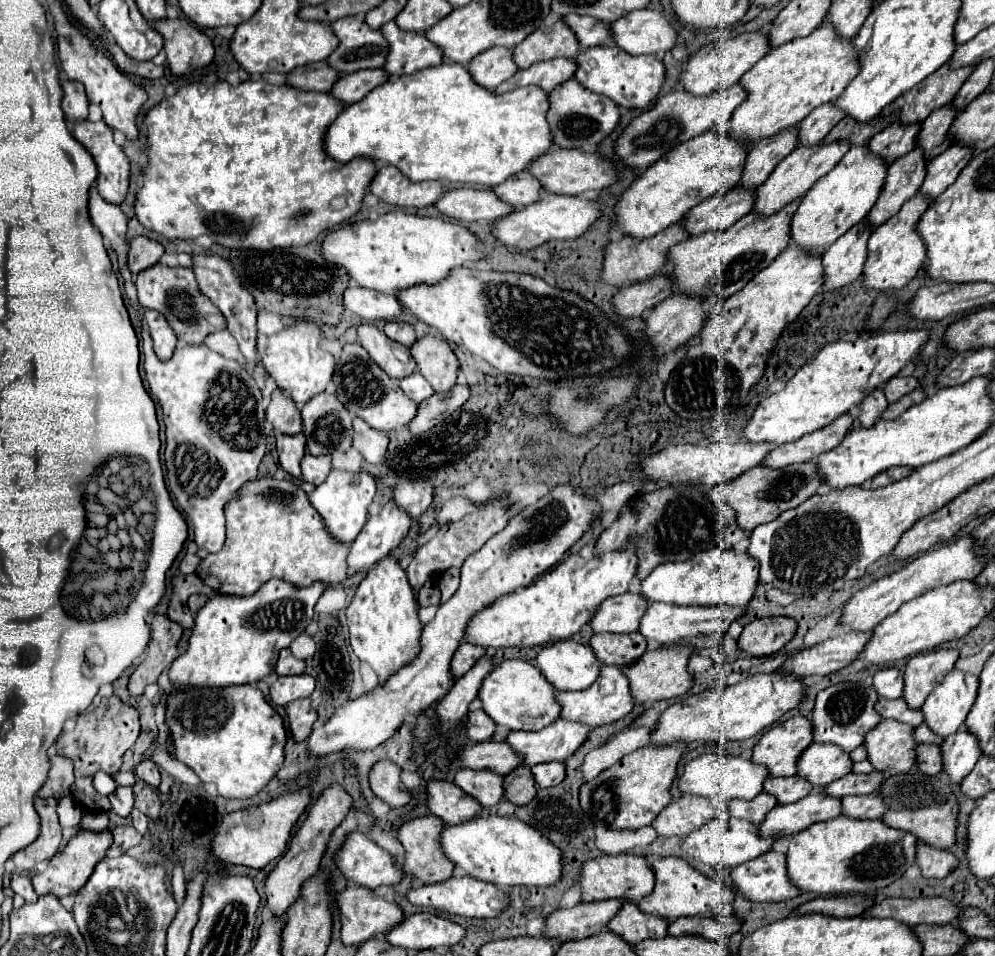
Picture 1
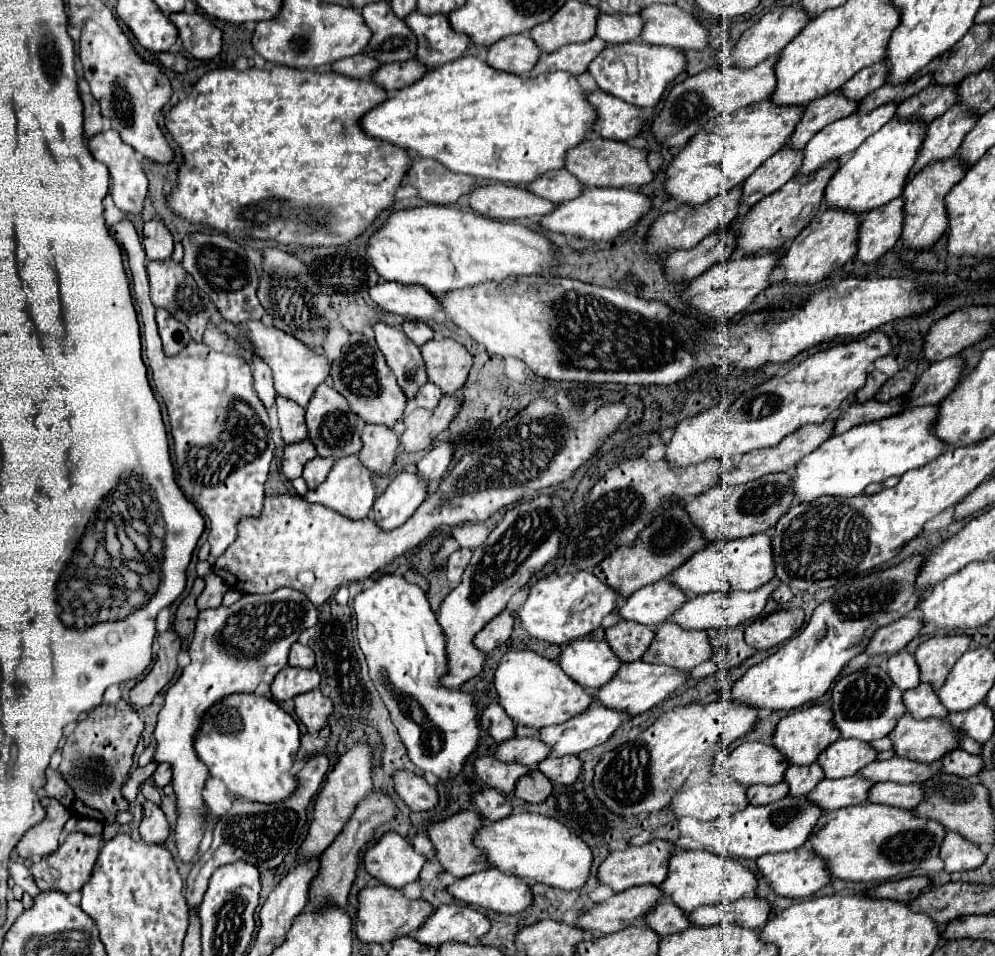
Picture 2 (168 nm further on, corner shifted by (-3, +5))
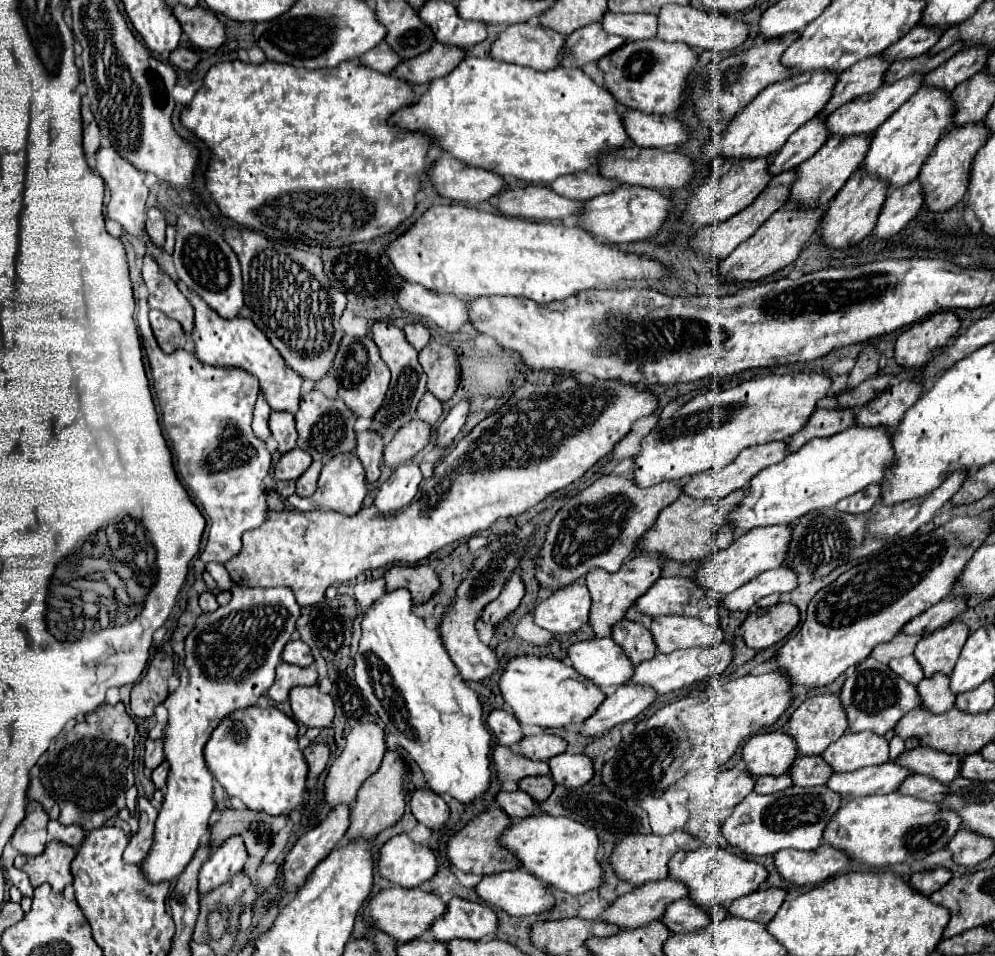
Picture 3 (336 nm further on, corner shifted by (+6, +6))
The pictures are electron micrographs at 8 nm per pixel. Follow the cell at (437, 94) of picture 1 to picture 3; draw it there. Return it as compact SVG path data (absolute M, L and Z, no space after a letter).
M466 56L450 74L432 80L430 86L428 86L428 90L420 96L420 100L412 102L410 106L400 108L396 114L392 114L388 118L388 124L394 126L394 128L400 128L400 130L412 130L412 132L422 132L422 134L430 136L432 142L440 150L452 154L454 158L460 158L460 162L468 162L468 166L480 166L484 170L496 170L496 174L514 176L514 178L518 178L522 182L528 182L528 184L548 184L548 182L556 180L562 174L570 174L570 172L594 168L596 166L596 156L602 150L620 148L620 146L626 146L626 142L628 142L628 136L624 134L624 128L620 126L622 122L620 122L620 114L616 112L616 100L612 98L612 94L606 88L598 86L580 68L558 66L558 68L548 70L548 72L536 72L534 68L524 68L524 66L506 64L506 62L500 62L500 60L494 60L494 58L476 58L476 56Z

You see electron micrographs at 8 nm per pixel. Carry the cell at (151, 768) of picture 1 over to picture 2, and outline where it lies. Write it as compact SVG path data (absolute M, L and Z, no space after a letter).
M159 763L157 771L153 773L153 779L155 779L155 785L157 787L165 787L169 781L171 781L171 765L169 763Z

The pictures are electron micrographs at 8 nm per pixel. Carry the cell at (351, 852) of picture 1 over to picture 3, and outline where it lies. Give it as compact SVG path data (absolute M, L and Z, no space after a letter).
M398 834L380 848L378 872L392 884L414 888L436 874L436 856L430 848L412 842L406 834Z

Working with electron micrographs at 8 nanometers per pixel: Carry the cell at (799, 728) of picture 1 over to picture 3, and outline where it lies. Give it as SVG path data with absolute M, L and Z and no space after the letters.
M820 694L814 698L808 698L806 702L802 702L792 716L788 718L788 730L786 734L790 734L796 744L798 744L798 754L800 756L818 756L822 754L832 742L836 742L836 738L840 738L848 728L842 704L838 700L838 696L834 694Z

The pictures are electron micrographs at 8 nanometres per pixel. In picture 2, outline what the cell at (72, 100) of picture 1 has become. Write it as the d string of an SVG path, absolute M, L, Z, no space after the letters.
M81 95L81 101L85 105L85 137L89 139L103 131L103 117L93 95Z

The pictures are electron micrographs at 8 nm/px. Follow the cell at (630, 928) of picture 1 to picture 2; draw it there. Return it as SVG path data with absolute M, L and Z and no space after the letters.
M667 899L661 901L655 911L651 911L645 919L645 923L657 931L659 935L669 935L669 933L679 933L691 927L691 921L683 909L679 909L675 903L669 903Z

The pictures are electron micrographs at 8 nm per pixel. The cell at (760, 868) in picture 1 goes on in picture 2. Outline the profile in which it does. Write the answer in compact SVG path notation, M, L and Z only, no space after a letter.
M809 843L799 847L797 851L763 855L761 859L757 859L757 867L769 879L775 893L783 895L783 897L811 897L831 881L831 873L827 869L827 863L811 849Z

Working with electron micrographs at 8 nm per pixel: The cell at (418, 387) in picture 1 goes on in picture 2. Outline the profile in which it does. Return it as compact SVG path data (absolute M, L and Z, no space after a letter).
M427 383L427 385L425 385L425 387L421 387L421 391L417 393L415 403L417 403L417 407L433 409L433 407L437 407L437 403L441 401L441 397L443 397L441 389L439 389L439 387L435 387L433 383Z

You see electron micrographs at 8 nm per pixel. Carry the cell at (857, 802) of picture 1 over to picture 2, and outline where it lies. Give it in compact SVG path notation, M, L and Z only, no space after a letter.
M875 783L869 791L869 801L871 803L883 803L883 805L895 805L895 807L905 807L913 809L923 801L923 787L917 783L903 785L903 783Z

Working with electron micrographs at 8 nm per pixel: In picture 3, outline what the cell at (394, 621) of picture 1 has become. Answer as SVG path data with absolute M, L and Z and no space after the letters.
M400 588L394 592L384 592L364 614L362 614L362 638L358 644L356 660L356 684L362 696L370 702L376 714L382 718L386 730L398 738L398 744L406 754L420 766L426 784L436 794L448 792L462 804L470 804L474 798L486 792L490 784L490 730L482 720L482 706L476 692L464 684L454 662L444 650L438 630L424 626L412 610L408 590Z

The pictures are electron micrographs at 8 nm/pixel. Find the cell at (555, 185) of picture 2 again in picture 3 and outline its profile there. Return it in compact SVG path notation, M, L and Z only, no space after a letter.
M574 172L574 174L564 174L560 178L556 178L554 182L548 184L552 190L556 190L556 194L566 196L566 198L576 198L578 202L590 200L598 194L610 192L618 186L618 182L614 180L606 180L596 172Z

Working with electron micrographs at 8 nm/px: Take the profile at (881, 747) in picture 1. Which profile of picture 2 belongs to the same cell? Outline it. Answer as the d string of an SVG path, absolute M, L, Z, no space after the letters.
M905 713L889 737L899 757L933 763L955 751L965 735L959 729L951 727L951 723L945 719L919 721L913 719L913 715Z

